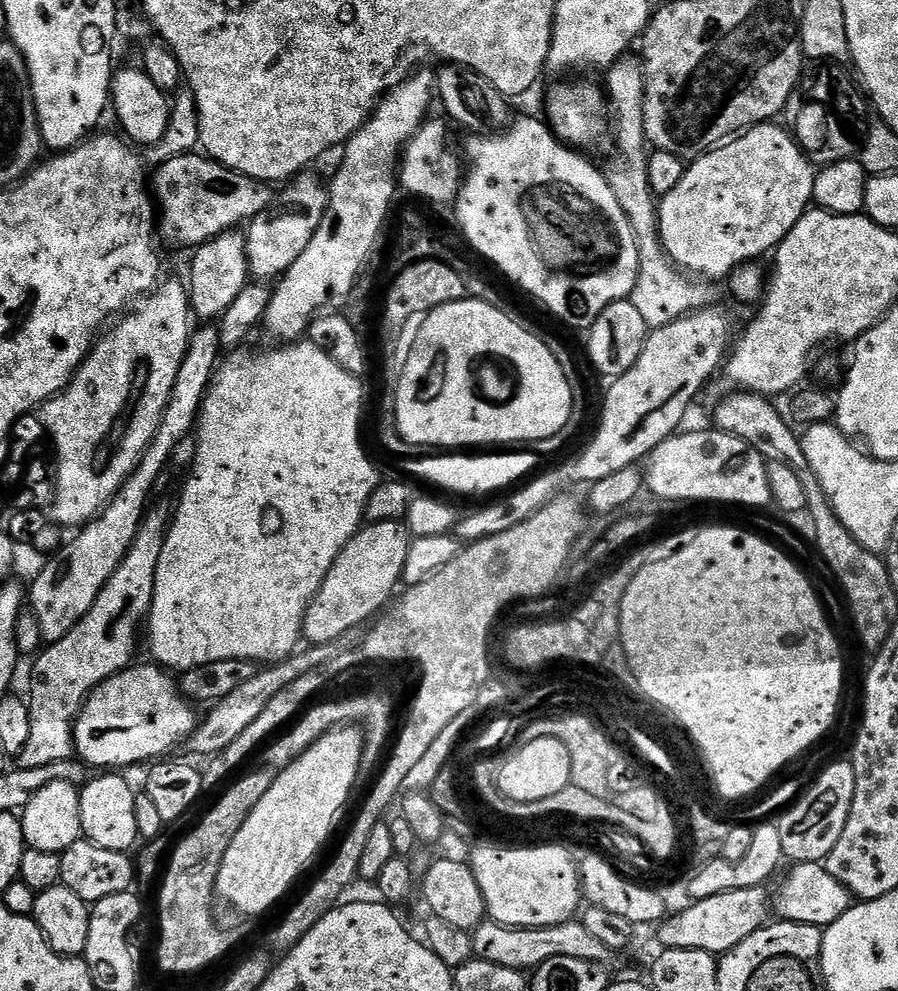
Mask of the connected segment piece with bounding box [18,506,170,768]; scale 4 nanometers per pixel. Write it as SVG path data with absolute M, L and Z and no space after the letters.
M149 507L128 553L114 570L113 576L102 586L94 606L90 606L88 613L80 619L78 626L74 626L74 630L70 630L70 634L66 634L66 638L47 645L35 657L32 689L26 695L30 738L18 755L19 767L33 768L73 759L73 725L84 709L88 694L103 680L110 679L133 663L136 627L147 621L148 611L152 608L154 574L169 523L169 509L167 512L164 508Z

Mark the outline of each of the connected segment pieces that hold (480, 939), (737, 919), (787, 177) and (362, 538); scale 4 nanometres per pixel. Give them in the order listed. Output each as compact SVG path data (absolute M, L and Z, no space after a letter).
M485 918L471 933L472 955L475 959L494 962L494 966L510 966L510 970L519 972L535 969L536 965L555 956L569 956L601 966L607 965L607 960L614 956L609 948L602 946L602 942L586 934L586 926L582 926L576 918L549 928L508 928L497 920Z
M763 887L726 890L722 894L714 894L714 898L702 898L689 903L689 908L682 909L677 916L669 915L660 921L659 947L674 950L706 950L713 954L729 952L743 940L750 938L750 934L769 923L770 916L764 909L764 891Z
M776 122L755 124L711 152L695 157L685 167L682 182L659 201L659 241L677 268L705 281L723 281L740 265L759 261L759 256L767 252L769 255L794 230L798 218L809 211L816 181L814 165L796 143L793 133L778 125Z
M378 522L361 527L338 554L316 596L308 603L303 639L309 645L330 644L339 641L339 636L346 635L363 620L371 621L393 599L396 583L401 583L409 543L410 533L403 523Z

